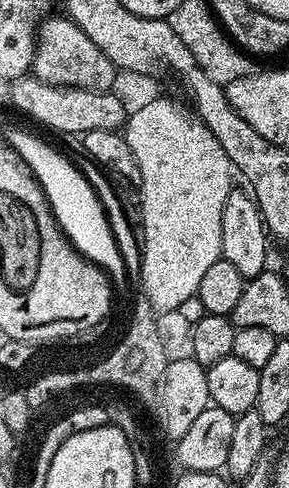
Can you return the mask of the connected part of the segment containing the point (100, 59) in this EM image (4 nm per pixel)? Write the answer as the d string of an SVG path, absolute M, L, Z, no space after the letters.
M69 17L61 18L43 18L37 24L33 78L53 87L88 87L92 91L113 88L114 62Z

